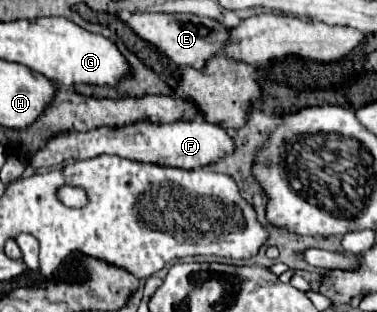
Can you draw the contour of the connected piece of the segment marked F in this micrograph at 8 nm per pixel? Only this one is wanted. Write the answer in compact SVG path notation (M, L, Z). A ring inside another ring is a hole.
M205 119L175 121L167 125L139 121L123 129L99 127L87 133L63 133L63 135L51 137L45 149L29 155L29 161L31 161L31 167L39 169L39 167L53 167L69 159L93 159L103 153L133 159L133 161L143 161L143 163L155 163L155 165L167 165L167 167L179 167L179 169L199 169L199 167L217 163L225 155L235 153L235 141L229 135L229 131Z

